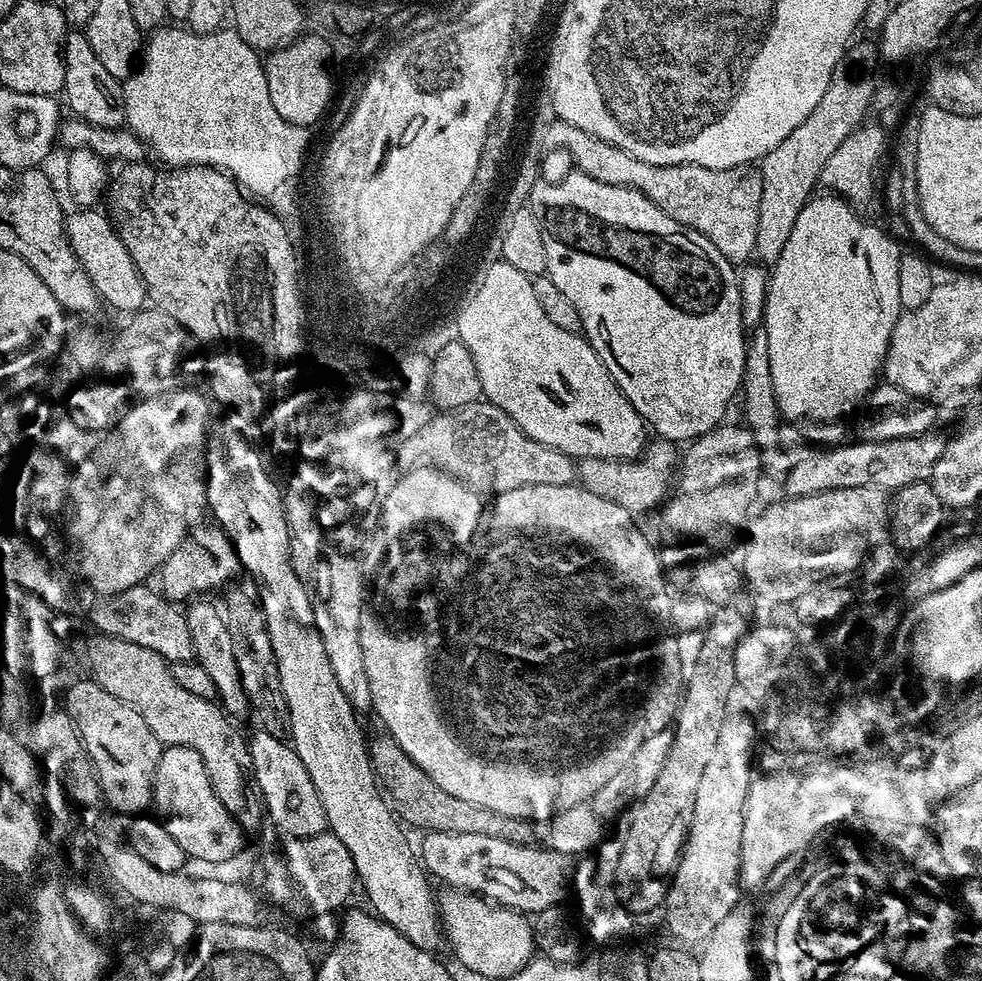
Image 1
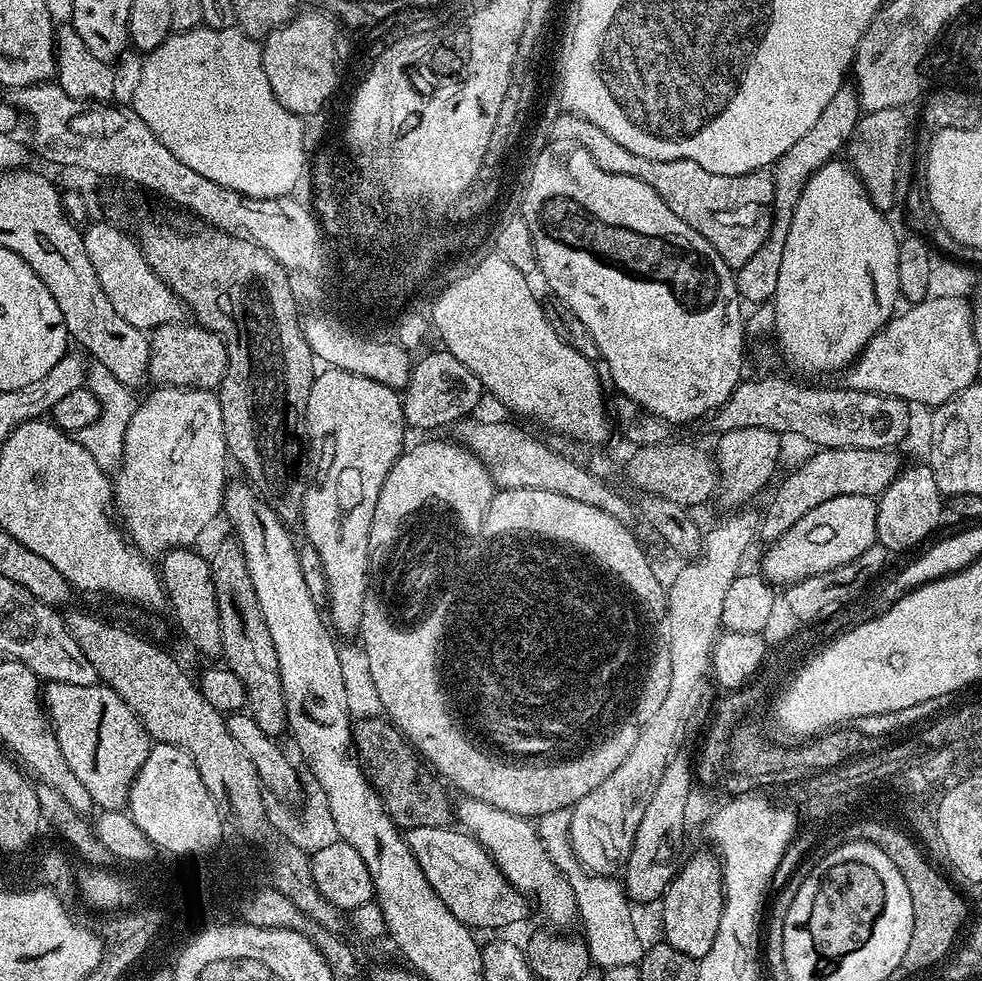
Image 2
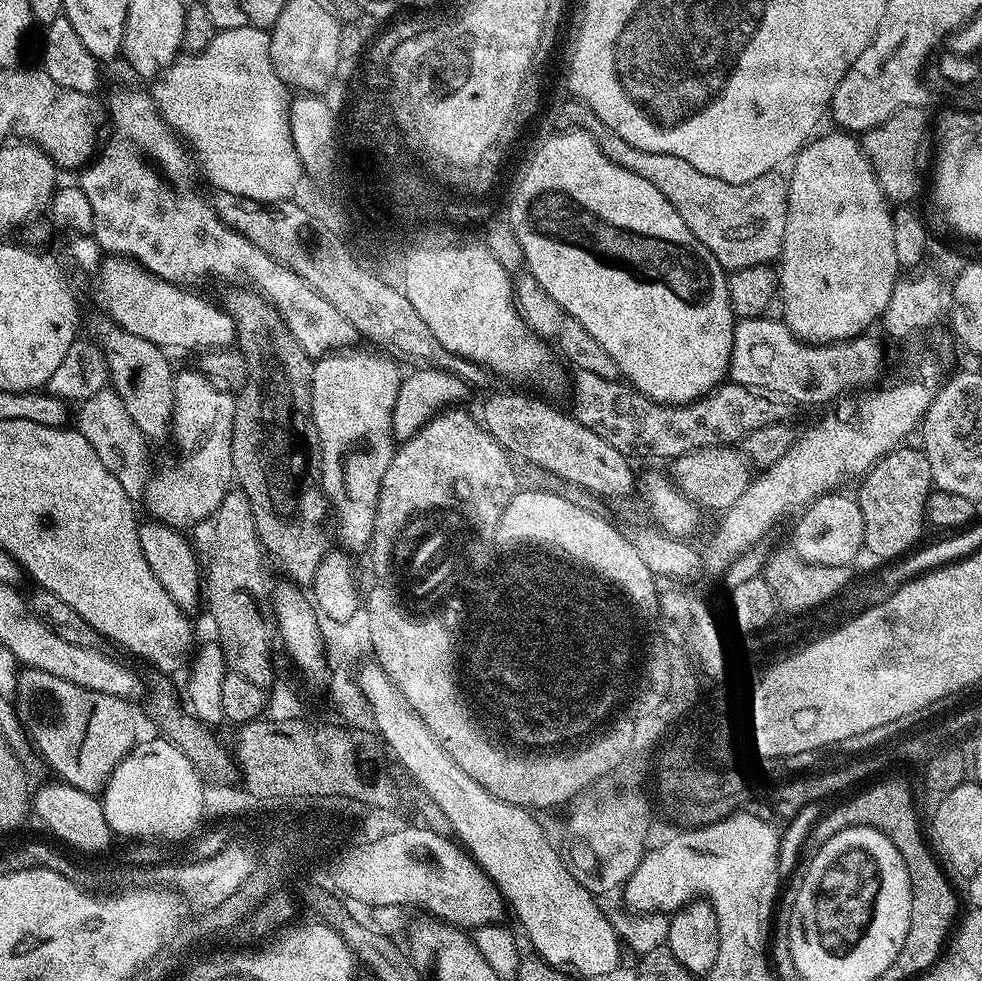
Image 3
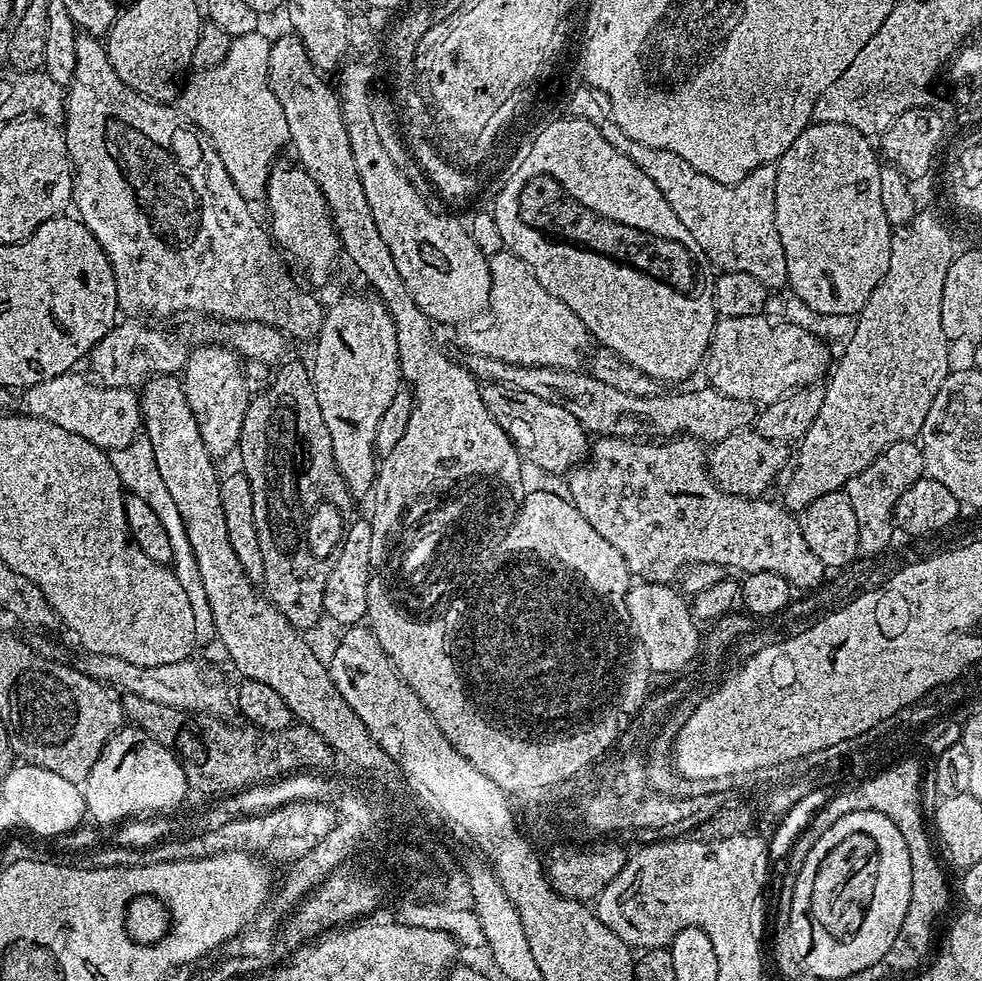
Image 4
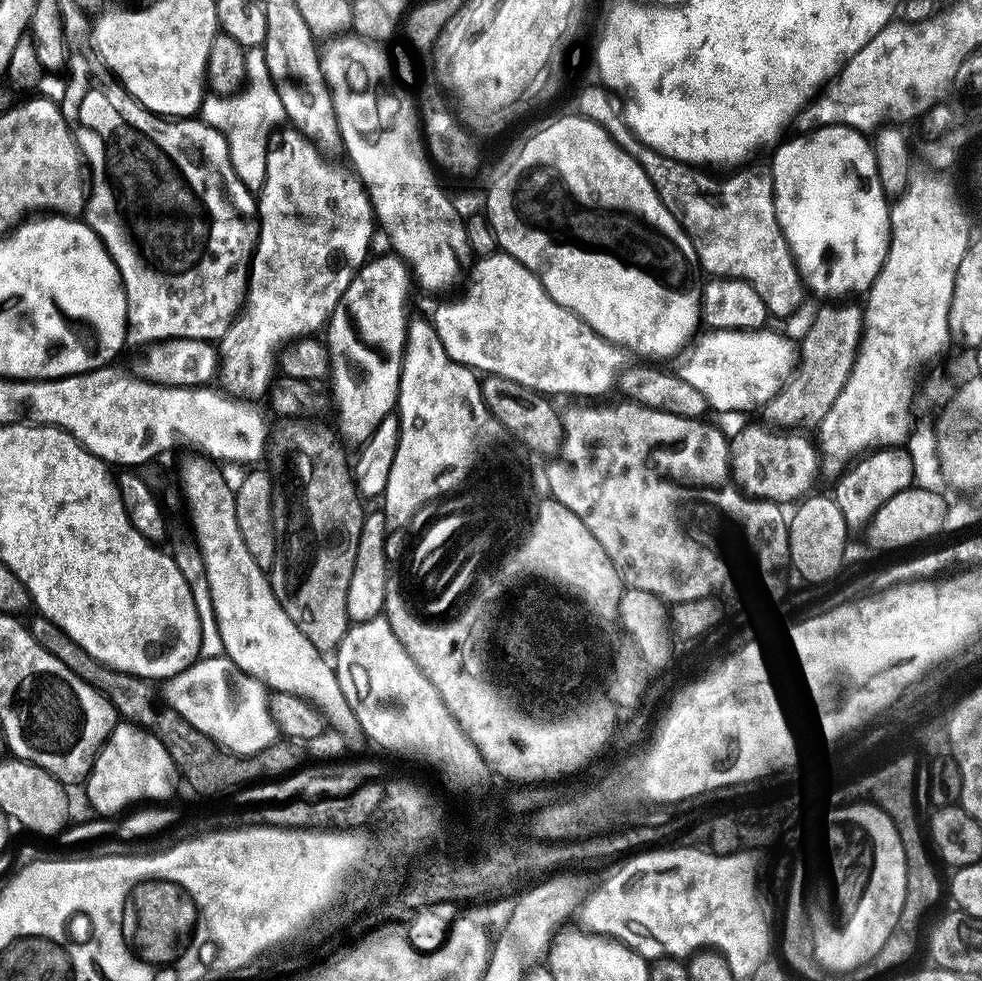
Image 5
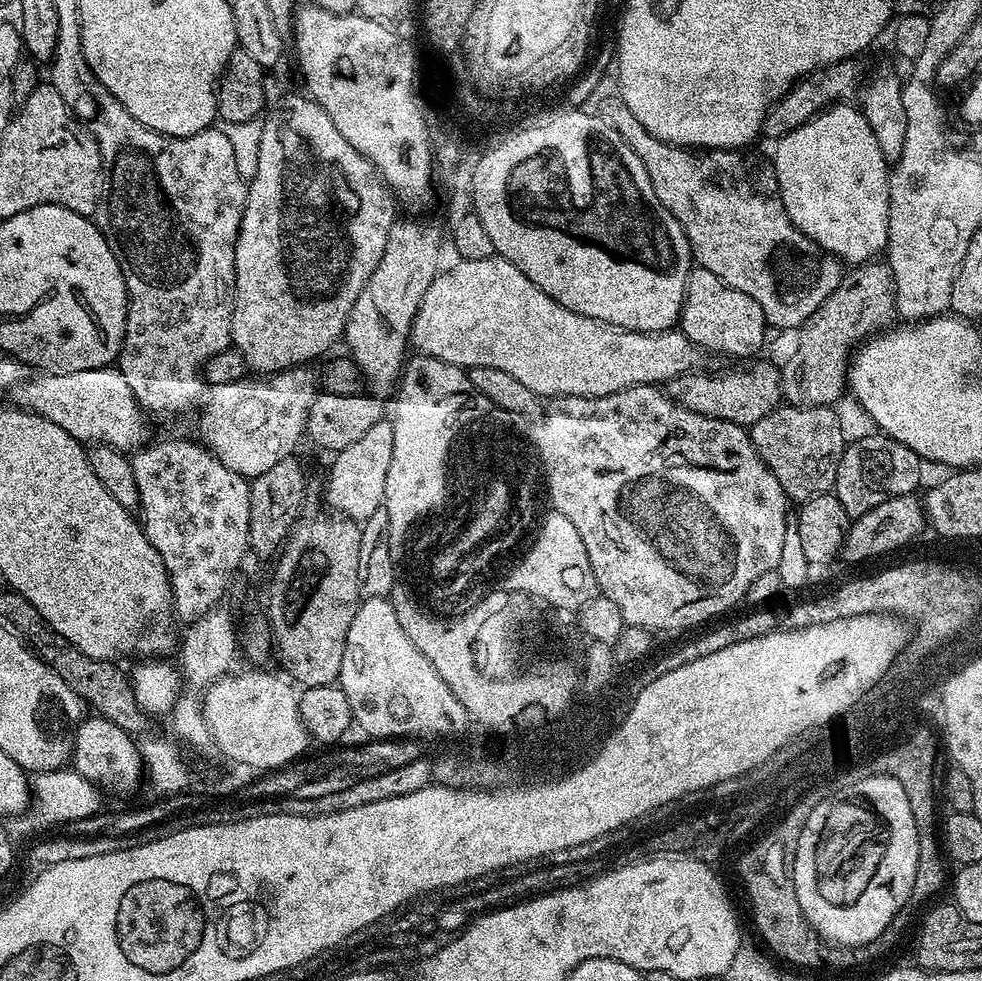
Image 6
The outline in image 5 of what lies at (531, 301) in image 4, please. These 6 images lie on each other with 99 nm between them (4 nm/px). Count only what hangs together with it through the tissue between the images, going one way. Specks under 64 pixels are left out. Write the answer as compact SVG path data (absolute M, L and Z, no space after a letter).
M499 250L492 252L489 256L479 257L475 261L477 264L470 268L470 275L467 277L468 289L461 294L457 300L448 300L445 304L440 304L430 313L432 325L438 332L438 338L442 338L442 346L446 346L446 354L450 354L450 358L454 358L456 364L464 364L466 367L475 370L480 374L491 374L501 376L502 378L510 378L514 382L518 382L527 388L533 388L535 392L547 394L549 397L556 396L572 396L576 398L588 398L584 396L604 396L608 391L616 388L616 379L626 367L625 349L620 348L616 344L612 344L606 338L602 338L594 330L590 330L590 326L586 326L586 322L582 322L582 318L578 318L566 306L558 306L558 302L554 302L554 298L550 298L550 294L546 294L546 290L542 286L542 282L538 282L538 278L530 270L526 270L526 266L522 266L522 262L518 262L514 258L510 258L510 254Z

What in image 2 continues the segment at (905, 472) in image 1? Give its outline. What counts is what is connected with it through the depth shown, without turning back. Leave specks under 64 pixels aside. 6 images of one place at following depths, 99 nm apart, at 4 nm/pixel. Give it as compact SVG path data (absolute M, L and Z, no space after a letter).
M822 448L813 451L809 460L804 460L780 485L775 485L776 493L768 500L768 509L758 520L758 536L764 539L765 545L773 544L779 536L798 522L802 514L814 510L814 506L822 506L822 502L830 502L830 498L842 498L850 494L879 497L880 493L894 482L894 478L902 471L902 463L895 451L887 448L878 450L858 450L857 448Z

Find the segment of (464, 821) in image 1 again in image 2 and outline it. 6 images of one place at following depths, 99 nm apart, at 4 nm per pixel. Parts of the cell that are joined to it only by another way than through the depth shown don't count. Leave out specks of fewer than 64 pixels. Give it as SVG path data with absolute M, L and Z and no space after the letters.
M380 714L357 719L352 726L352 745L356 747L356 754L360 758L360 765L366 778L371 782L372 789L380 795L385 810L397 828L401 830L418 826L442 828L453 823L454 800L453 797L448 797L449 789L433 775L429 765L404 739L399 728L391 720Z

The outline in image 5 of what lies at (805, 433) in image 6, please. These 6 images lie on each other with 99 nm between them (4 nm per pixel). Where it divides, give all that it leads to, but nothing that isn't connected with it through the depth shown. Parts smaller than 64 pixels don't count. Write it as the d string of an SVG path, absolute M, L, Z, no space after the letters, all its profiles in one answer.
M748 424L736 437L731 437L732 479L743 491L757 498L772 499L781 506L791 505L809 495L815 489L812 487L816 475L821 475L817 441L800 430L773 430L760 424Z

